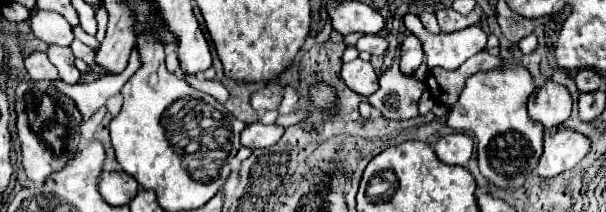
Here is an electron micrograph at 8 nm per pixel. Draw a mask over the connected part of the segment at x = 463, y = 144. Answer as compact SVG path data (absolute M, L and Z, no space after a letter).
M447 134L435 144L435 154L443 164L463 166L473 152L473 140L467 134Z

